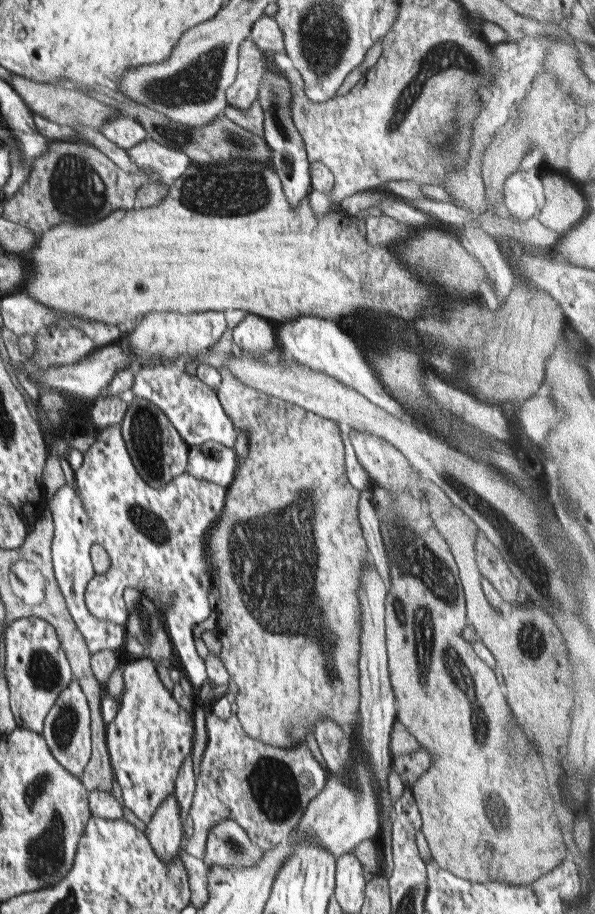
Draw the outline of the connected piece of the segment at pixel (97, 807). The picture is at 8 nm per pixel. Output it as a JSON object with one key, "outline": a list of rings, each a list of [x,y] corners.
{"outline":[[[112,774],[112,787],[110,789],[92,789],[89,795],[89,808],[91,815],[106,820],[123,819],[124,799],[120,791],[120,783]]]}

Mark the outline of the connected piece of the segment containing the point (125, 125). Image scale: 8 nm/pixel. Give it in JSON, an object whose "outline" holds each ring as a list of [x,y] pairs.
{"outline":[[[120,113],[116,117],[106,119],[101,127],[102,135],[120,148],[130,149],[140,141],[148,138],[146,130],[127,113]]]}

